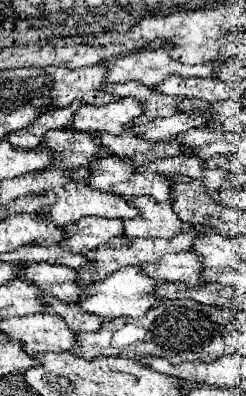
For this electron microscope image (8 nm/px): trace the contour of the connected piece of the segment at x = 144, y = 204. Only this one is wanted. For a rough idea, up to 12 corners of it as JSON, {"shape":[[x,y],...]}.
{"shape":[[131,200],[141,216],[125,220],[127,238],[173,238],[183,222],[171,200]]}

